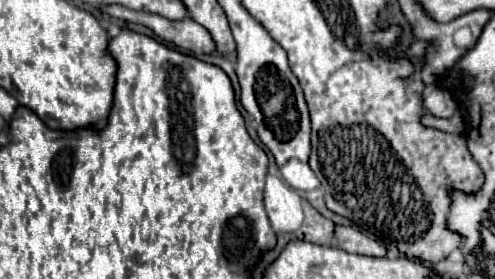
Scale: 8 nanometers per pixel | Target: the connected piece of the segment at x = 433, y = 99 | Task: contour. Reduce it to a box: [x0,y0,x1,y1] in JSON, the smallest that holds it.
[421,86,457,118]

